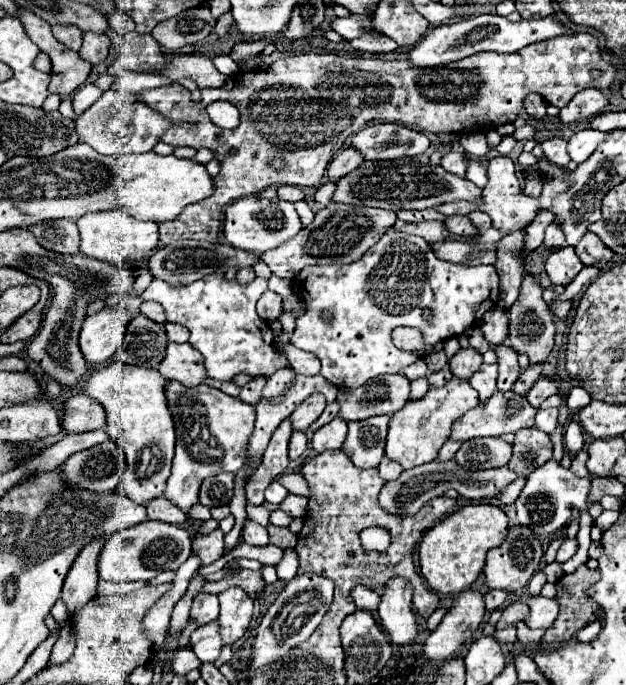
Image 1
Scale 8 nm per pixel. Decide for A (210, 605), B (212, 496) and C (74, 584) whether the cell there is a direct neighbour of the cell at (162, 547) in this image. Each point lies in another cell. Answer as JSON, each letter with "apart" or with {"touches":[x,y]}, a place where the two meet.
{"A":"apart","B":"apart","C":{"touches":[98,558]}}

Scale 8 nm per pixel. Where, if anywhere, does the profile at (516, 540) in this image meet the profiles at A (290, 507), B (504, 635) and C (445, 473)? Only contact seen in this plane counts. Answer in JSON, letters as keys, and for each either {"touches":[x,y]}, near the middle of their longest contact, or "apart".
{"A":"apart","B":"apart","C":"apart"}

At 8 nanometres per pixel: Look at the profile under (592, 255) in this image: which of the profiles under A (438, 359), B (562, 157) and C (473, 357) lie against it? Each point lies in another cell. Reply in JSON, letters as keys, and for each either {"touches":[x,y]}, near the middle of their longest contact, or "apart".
{"A":"apart","B":"apart","C":"apart"}

